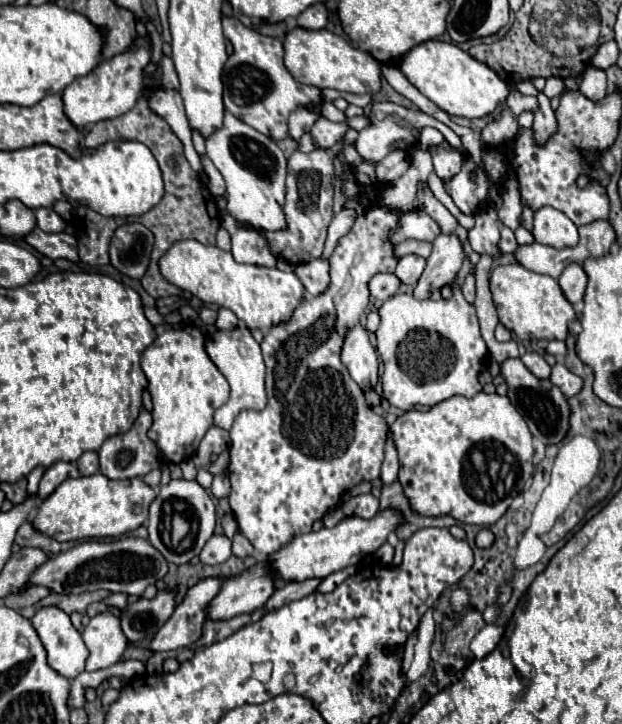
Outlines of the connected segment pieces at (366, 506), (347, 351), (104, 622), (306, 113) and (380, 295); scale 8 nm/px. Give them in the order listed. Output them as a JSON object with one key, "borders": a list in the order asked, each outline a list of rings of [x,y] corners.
{"borders":[[[[371,493],[355,495],[355,497],[349,497],[341,509],[345,511],[345,515],[359,515],[369,519],[379,511],[379,499],[373,497]]],[[[355,325],[345,341],[343,341],[343,349],[341,349],[341,363],[349,369],[353,381],[361,387],[375,387],[375,383],[379,381],[377,369],[377,353],[373,349],[373,345],[369,343],[367,331],[361,325]]],[[[109,611],[95,615],[83,629],[83,641],[89,649],[85,671],[97,671],[115,665],[125,647],[127,637],[121,631],[121,621]]],[[[299,107],[297,111],[293,111],[293,113],[289,115],[289,135],[291,135],[295,141],[299,141],[299,137],[313,127],[313,123],[317,121],[317,117],[319,117],[319,115],[317,115],[315,111],[309,111],[309,109],[305,109],[305,107]]],[[[381,273],[381,275],[375,275],[371,281],[369,281],[369,293],[379,299],[379,301],[385,301],[389,297],[393,297],[399,289],[401,281],[391,275],[391,273]]]]}

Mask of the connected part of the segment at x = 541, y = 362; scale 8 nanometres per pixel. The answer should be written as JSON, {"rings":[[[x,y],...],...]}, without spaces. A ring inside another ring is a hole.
{"rings":[[[525,353],[521,357],[521,361],[525,363],[525,367],[537,377],[537,379],[549,379],[549,373],[551,373],[551,367],[545,363],[545,359],[539,355],[539,353]]]}

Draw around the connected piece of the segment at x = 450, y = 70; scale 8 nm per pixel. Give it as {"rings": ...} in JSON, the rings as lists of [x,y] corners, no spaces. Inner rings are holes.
{"rings":[[[431,39],[415,45],[399,59],[397,67],[411,85],[415,85],[427,99],[431,99],[439,109],[447,111],[449,115],[459,115],[467,119],[485,117],[497,105],[505,103],[505,81],[499,79],[499,75],[485,63],[473,59],[467,51],[459,49],[455,43]]]}

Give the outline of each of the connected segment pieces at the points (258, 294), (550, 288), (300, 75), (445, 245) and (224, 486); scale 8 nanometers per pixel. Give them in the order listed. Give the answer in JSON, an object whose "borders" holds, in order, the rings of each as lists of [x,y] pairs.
{"borders":[[[[193,239],[173,243],[159,259],[159,271],[181,291],[189,291],[205,303],[231,309],[249,329],[261,331],[267,331],[271,325],[289,319],[293,309],[301,303],[305,291],[297,275],[291,271],[285,273],[259,265],[243,265],[237,263],[229,251],[223,251],[215,245],[203,245]]],[[[511,263],[511,265],[499,265],[491,271],[489,287],[493,295],[493,305],[497,309],[499,321],[513,331],[519,339],[559,339],[563,341],[567,335],[567,327],[571,321],[577,319],[571,303],[565,299],[559,283],[541,273],[527,271],[525,267]]],[[[295,27],[287,31],[283,39],[283,63],[287,71],[293,75],[295,81],[305,83],[305,85],[315,85],[319,89],[337,89],[337,91],[349,91],[349,93],[375,93],[381,89],[381,69],[379,63],[367,53],[357,47],[353,47],[349,41],[343,37],[319,29],[319,31],[309,31],[303,27]]],[[[437,235],[433,241],[433,253],[427,259],[427,267],[411,295],[415,299],[429,299],[435,289],[451,283],[461,269],[463,257],[463,245],[455,235]]],[[[215,475],[213,477],[213,485],[211,485],[211,491],[215,497],[227,497],[231,489],[230,480],[227,479],[227,475]]]]}

